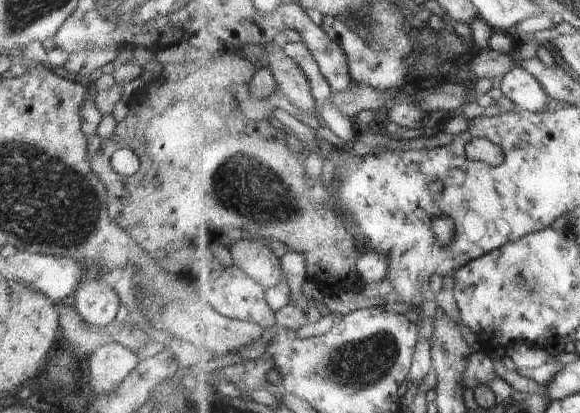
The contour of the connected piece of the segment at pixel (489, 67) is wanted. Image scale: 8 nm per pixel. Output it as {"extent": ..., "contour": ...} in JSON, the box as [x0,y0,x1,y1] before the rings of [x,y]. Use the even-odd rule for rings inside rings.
{"extent":[470,49,515,78],"contour":[[[493,49],[483,50],[470,64],[472,75],[479,78],[506,77],[515,67],[512,54],[500,54]]]}

